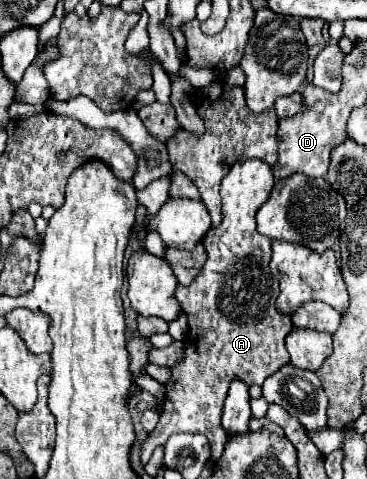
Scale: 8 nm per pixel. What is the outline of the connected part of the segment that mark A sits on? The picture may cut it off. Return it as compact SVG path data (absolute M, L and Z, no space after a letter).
M247 159L229 169L229 173L221 181L221 199L223 199L223 221L217 229L211 229L203 239L207 249L207 263L203 265L199 277L187 287L177 285L175 297L181 303L183 311L189 317L189 333L183 341L185 357L179 365L175 365L171 381L165 383L165 405L161 411L159 425L149 439L141 445L143 463L149 461L153 449L157 445L165 445L173 433L203 433L211 445L211 461L217 461L225 449L227 433L221 427L223 403L227 399L227 391L233 379L243 381L245 385L263 385L263 381L281 369L281 365L289 363L289 353L285 349L285 337L291 333L293 323L289 315L281 315L275 309L275 299L279 295L279 283L273 281L269 271L271 261L271 239L263 237L257 231L255 213L271 195L269 191L275 187L275 175L271 173L271 165L259 159Z

